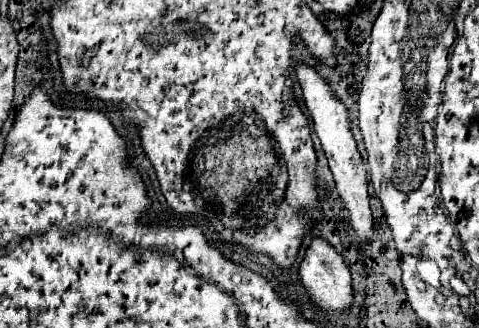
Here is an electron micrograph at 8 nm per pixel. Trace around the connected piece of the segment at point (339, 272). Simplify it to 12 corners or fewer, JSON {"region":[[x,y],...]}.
{"region":[[315,236],[299,264],[303,286],[321,310],[351,306],[343,256]]}

